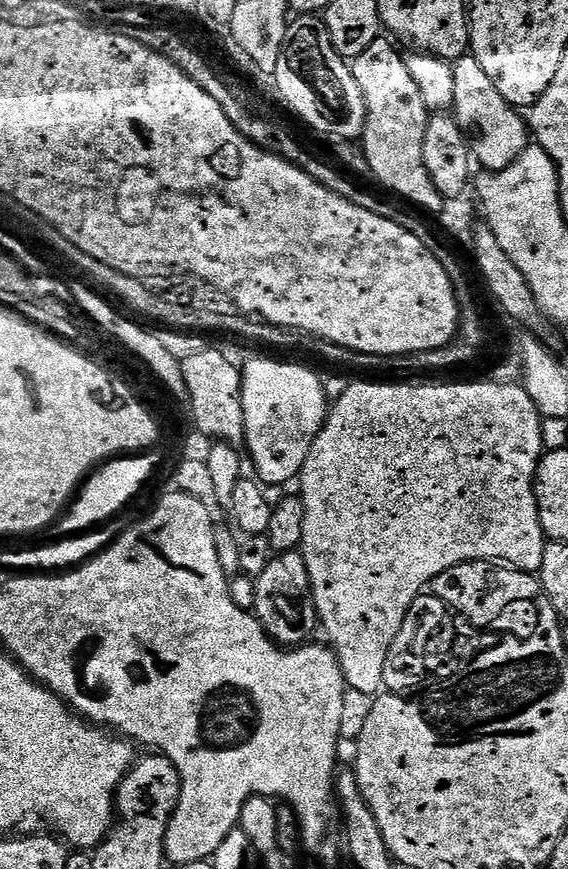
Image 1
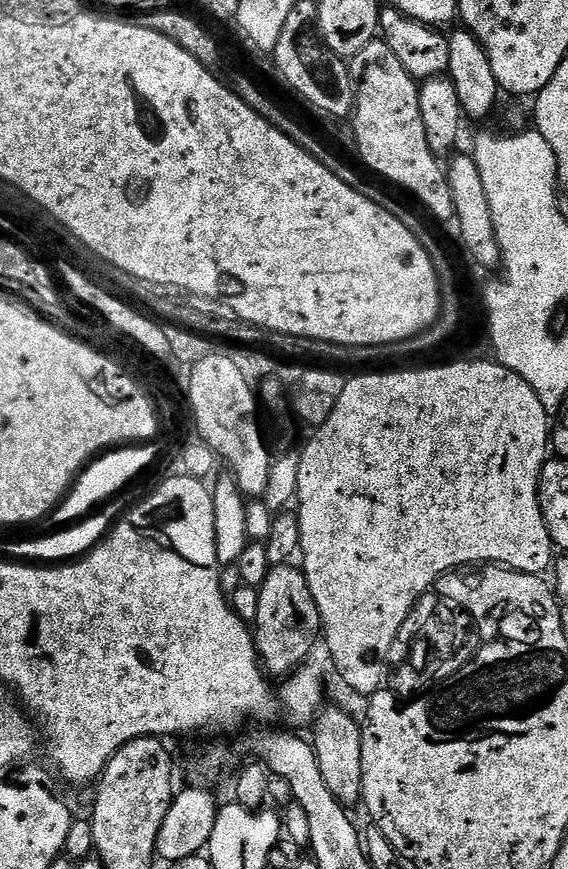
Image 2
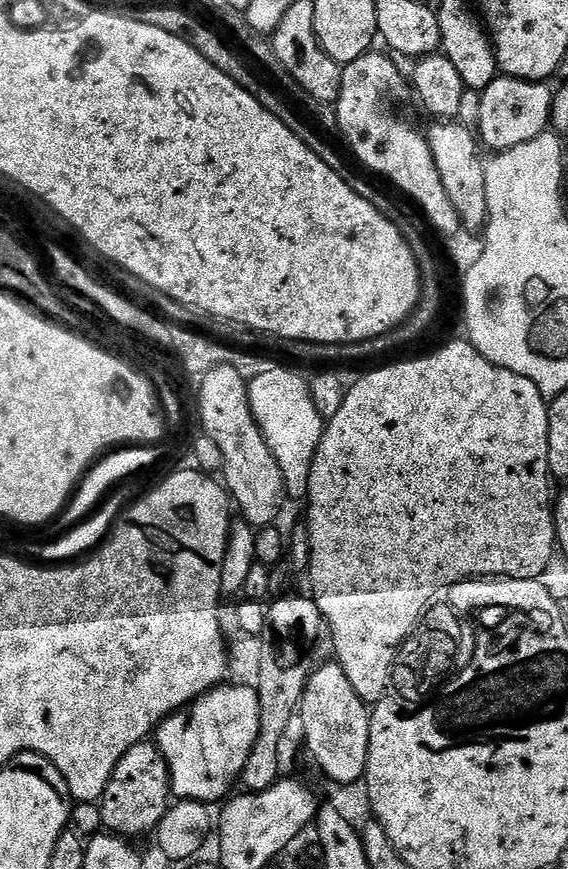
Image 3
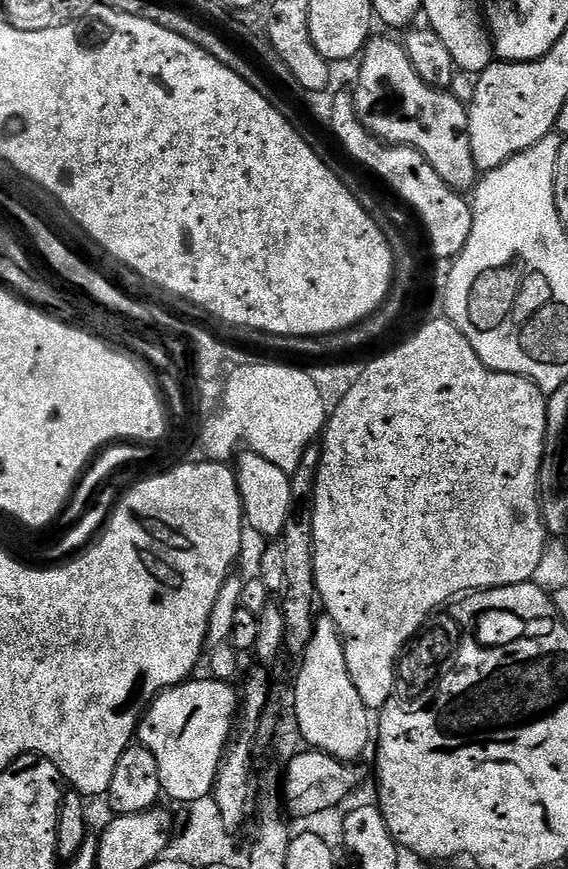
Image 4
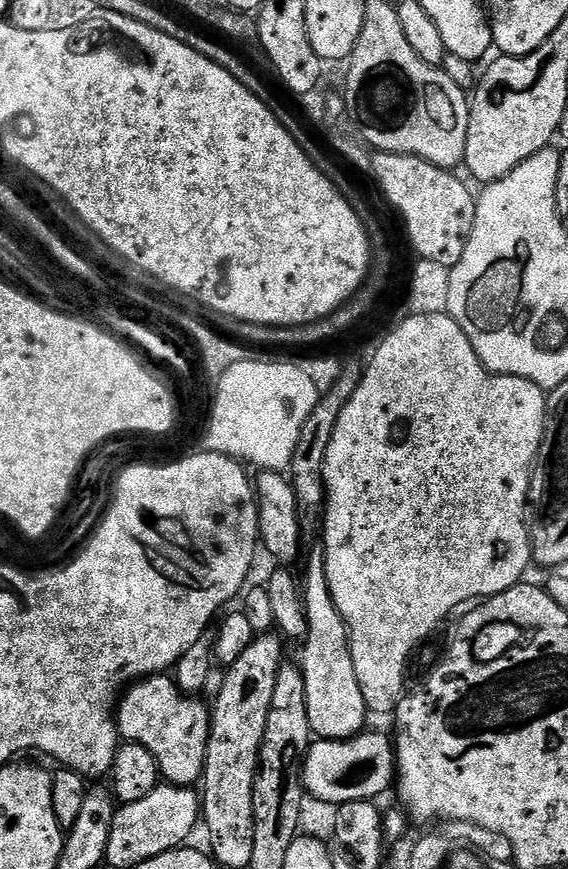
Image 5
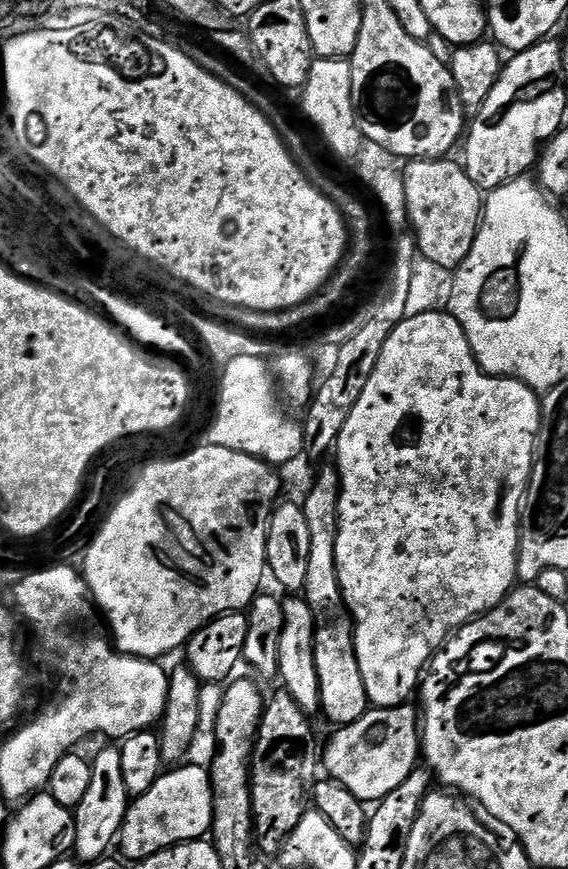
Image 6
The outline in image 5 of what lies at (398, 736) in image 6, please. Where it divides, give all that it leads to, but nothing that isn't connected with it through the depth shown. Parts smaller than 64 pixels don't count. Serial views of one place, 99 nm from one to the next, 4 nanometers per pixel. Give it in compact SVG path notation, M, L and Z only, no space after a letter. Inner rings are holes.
M365 730L349 740L313 741L304 760L304 789L324 803L342 805L359 800L375 801L393 787L396 779L396 750L391 735Z

